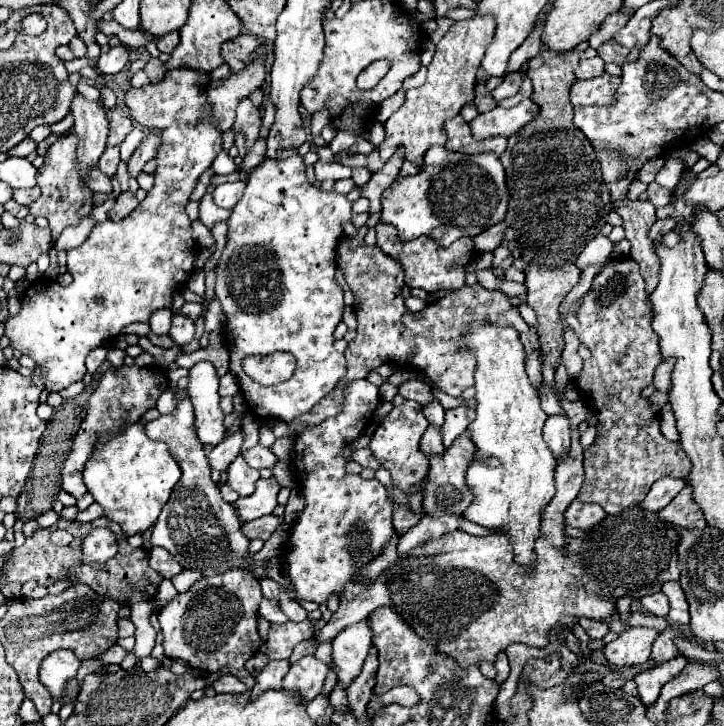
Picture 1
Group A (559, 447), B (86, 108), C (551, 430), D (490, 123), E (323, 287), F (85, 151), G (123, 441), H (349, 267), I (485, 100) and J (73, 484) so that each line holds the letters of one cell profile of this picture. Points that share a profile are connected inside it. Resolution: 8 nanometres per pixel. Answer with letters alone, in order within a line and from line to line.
A C
B F
D
E
G
H
I
J

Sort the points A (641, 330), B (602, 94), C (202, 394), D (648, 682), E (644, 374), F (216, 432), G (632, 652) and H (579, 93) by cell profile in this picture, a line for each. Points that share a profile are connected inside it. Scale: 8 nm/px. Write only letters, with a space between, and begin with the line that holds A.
A E
B H
C F
D
G

